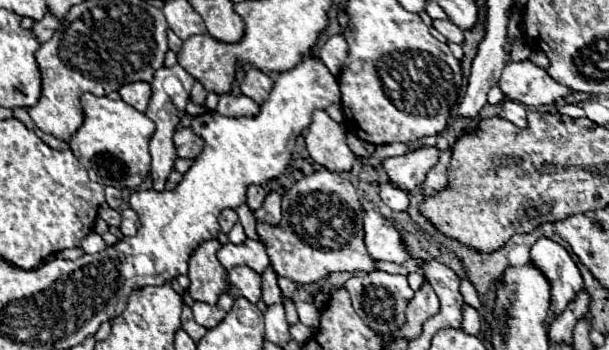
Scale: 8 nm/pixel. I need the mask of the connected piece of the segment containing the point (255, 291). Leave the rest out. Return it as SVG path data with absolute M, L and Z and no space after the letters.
M245 265L233 267L229 271L229 283L231 283L231 289L229 289L231 297L243 295L251 303L257 303L261 299L261 275L253 273L253 269Z

